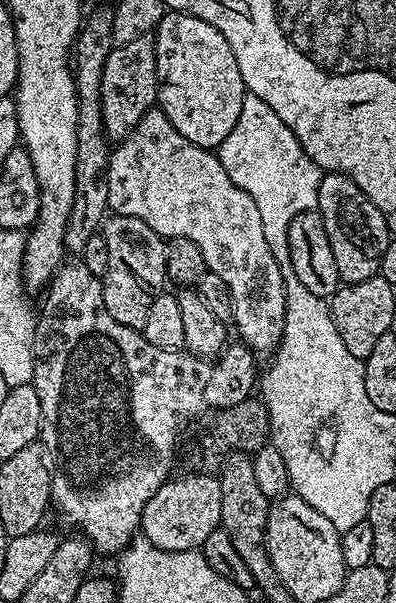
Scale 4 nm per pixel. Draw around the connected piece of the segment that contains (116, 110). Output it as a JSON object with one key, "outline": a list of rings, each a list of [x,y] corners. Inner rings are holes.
{"outline":[[[154,37],[129,40],[129,44],[112,49],[109,60],[105,60],[105,72],[101,76],[103,132],[112,143],[118,144],[127,138],[141,116],[145,116],[145,112],[156,105],[158,89]]]}

